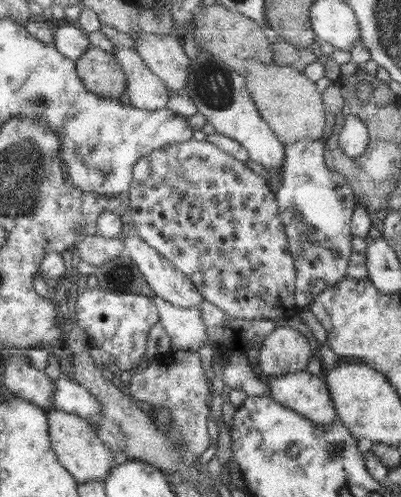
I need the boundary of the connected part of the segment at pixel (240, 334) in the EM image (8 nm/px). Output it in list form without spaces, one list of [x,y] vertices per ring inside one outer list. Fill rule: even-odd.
[[[205,298],[199,309],[206,321],[208,343],[216,352],[261,349],[265,338],[276,329],[273,320],[231,317],[225,310]]]

